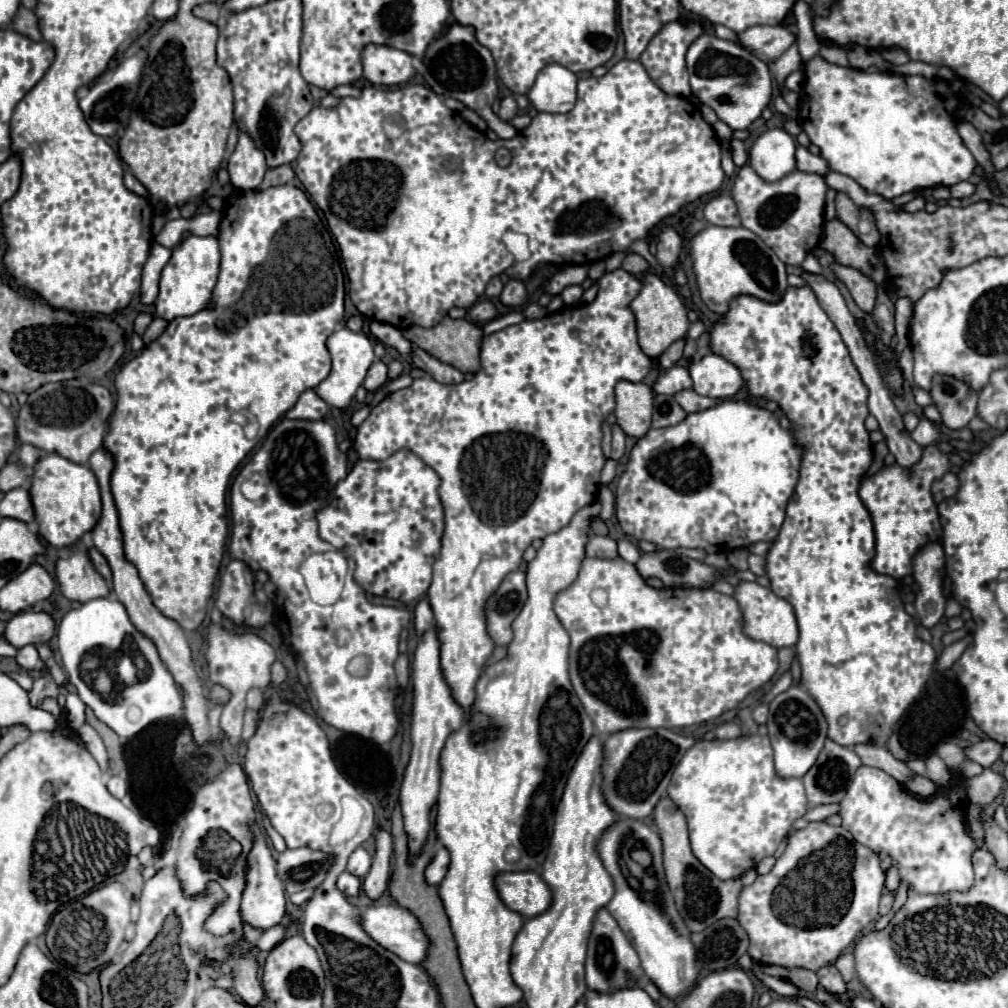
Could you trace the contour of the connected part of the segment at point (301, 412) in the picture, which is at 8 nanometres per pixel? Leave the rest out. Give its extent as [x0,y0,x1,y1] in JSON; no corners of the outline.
[286,389,328,421]

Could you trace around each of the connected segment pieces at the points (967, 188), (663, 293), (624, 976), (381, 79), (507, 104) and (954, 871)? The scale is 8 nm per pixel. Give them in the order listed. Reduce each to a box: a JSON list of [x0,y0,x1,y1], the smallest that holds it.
[[950,181,976,199],[630,275,690,359],[586,909,642,993],[364,45,414,85],[498,97,518,121],[840,765,976,893]]

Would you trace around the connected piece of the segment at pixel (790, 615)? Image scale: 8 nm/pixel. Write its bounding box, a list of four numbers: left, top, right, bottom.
[734,581,798,649]

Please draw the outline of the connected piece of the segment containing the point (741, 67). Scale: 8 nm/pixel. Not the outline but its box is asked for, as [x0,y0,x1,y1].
[686,33,772,129]

